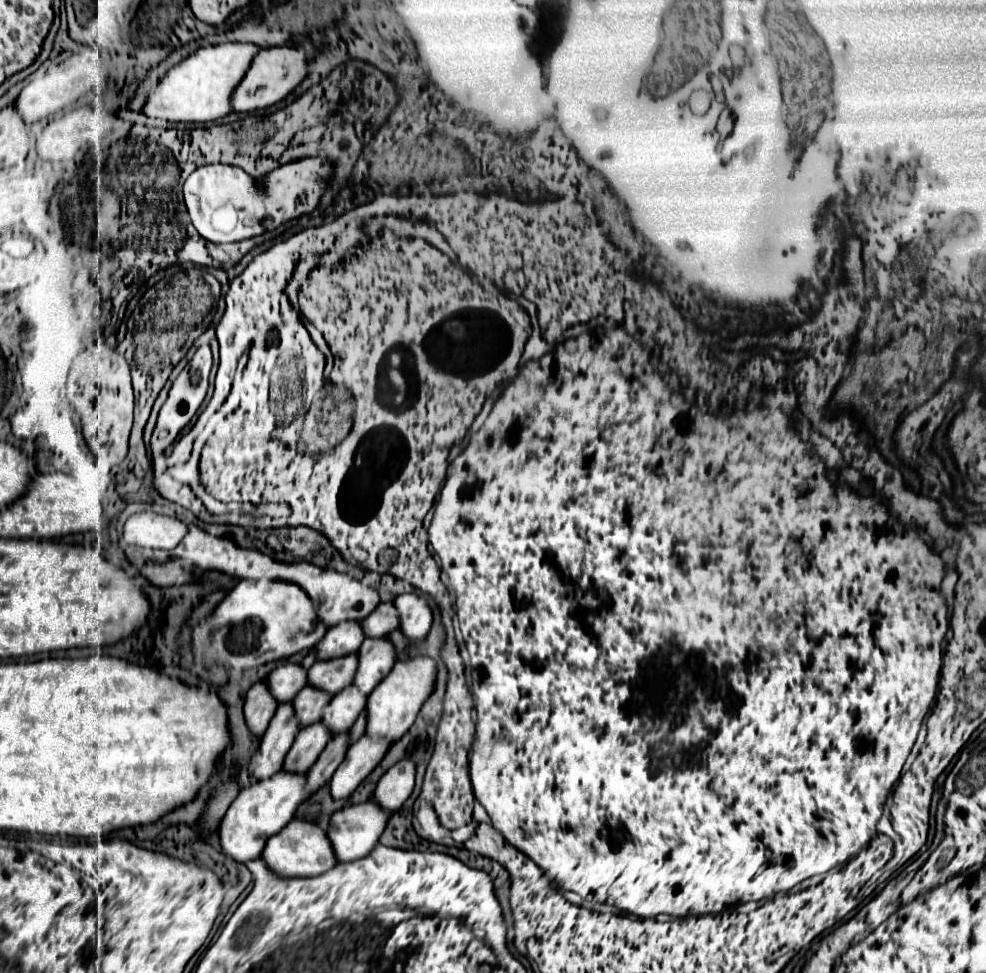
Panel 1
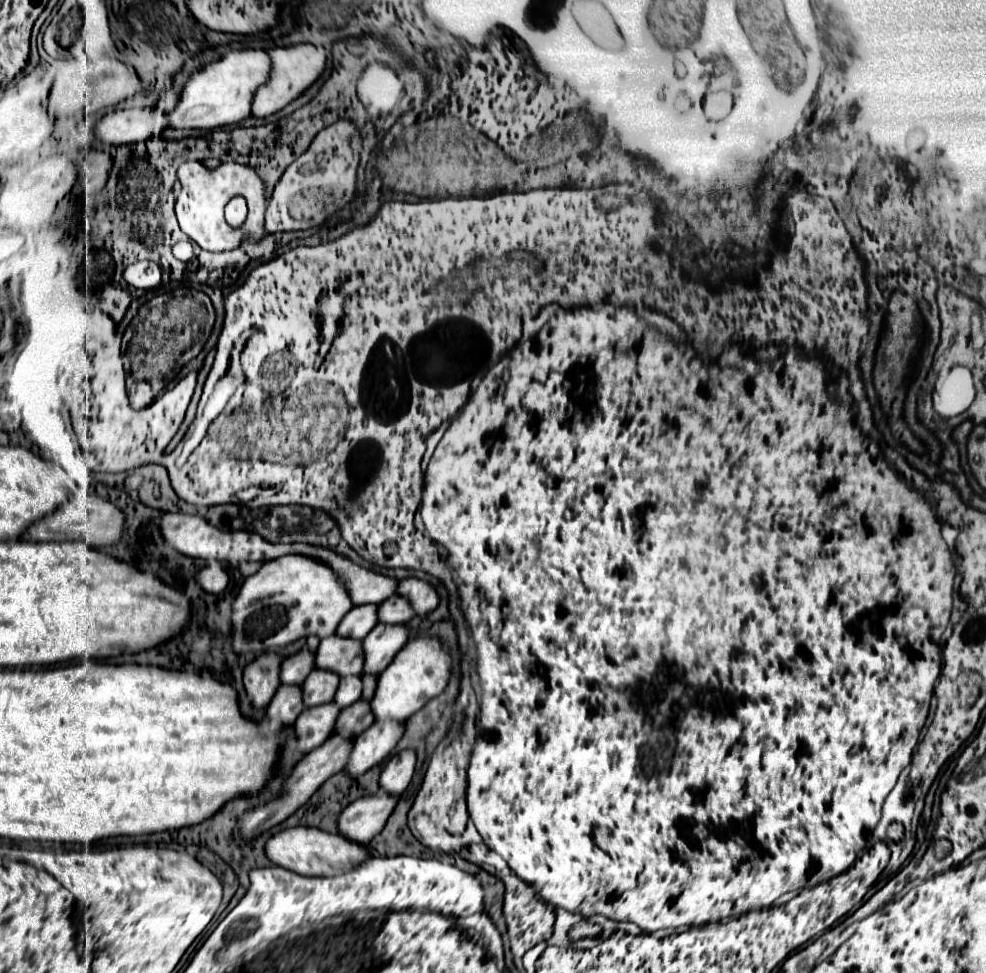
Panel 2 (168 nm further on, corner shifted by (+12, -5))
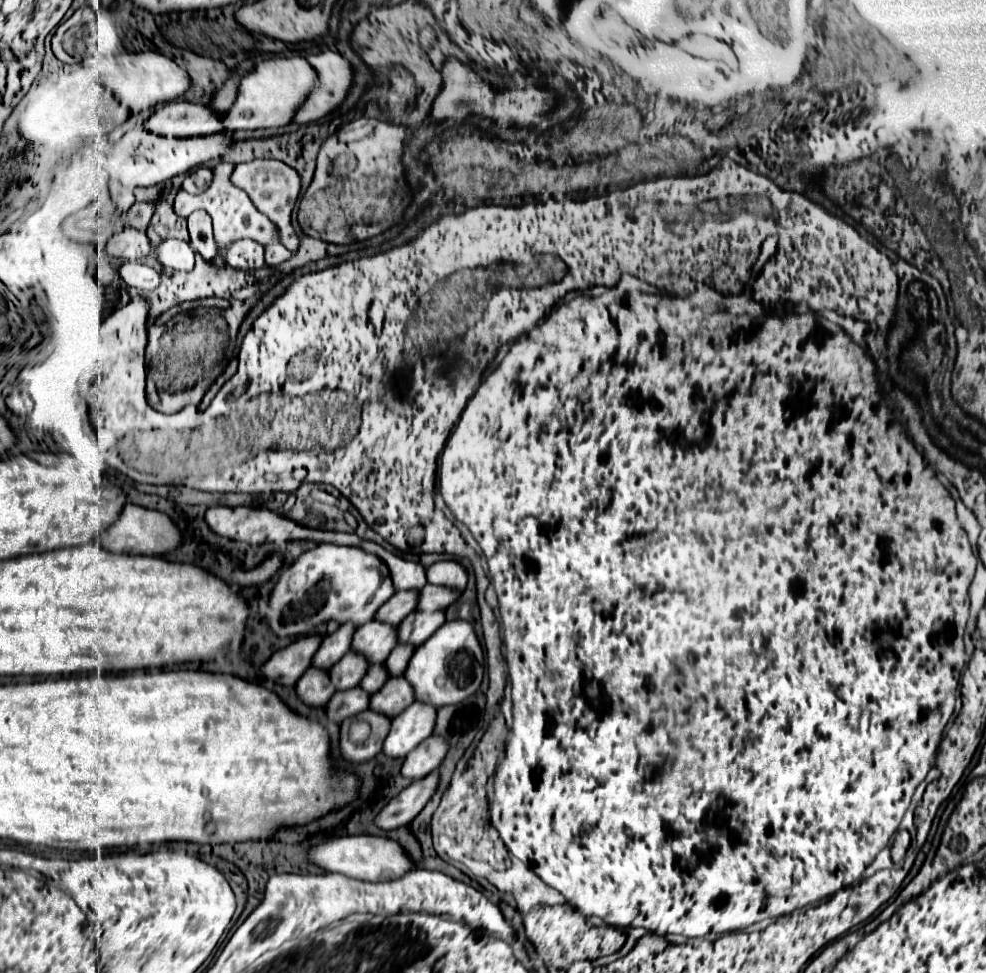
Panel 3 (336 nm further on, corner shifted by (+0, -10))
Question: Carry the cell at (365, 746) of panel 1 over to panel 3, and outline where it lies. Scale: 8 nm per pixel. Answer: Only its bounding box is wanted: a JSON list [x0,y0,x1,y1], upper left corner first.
[383,703,435,759]

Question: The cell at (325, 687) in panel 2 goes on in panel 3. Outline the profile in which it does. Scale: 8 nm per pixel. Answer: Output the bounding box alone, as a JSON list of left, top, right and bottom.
[329,651,367,691]

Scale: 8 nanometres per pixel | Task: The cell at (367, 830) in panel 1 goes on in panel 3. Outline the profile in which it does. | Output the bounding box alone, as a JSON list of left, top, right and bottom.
[375,771,439,831]

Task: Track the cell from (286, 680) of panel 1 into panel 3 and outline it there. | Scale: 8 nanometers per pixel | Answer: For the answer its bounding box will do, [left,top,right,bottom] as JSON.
[311,627,355,669]

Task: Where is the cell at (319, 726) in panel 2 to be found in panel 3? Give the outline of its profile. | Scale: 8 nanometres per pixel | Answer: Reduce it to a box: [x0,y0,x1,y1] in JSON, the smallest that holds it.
[325,687,369,723]

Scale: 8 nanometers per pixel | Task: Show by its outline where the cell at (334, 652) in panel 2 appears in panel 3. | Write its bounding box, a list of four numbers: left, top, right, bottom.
[351,621,395,665]

